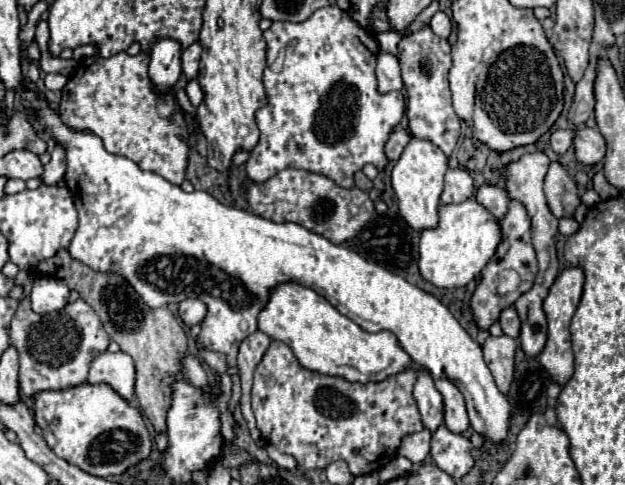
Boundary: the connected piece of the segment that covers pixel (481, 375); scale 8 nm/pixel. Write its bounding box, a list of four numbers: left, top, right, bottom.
[22,92,510,446]

